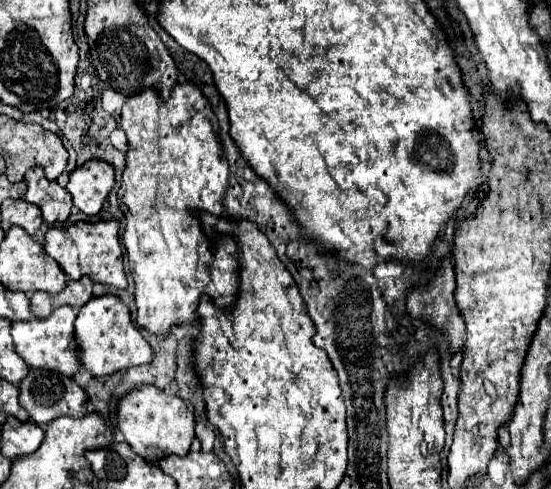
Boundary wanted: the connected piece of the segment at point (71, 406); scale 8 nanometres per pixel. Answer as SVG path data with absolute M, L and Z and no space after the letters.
M29 369L27 377L19 383L19 403L35 423L45 427L49 421L69 415L69 417L85 417L87 413L87 395L85 391L71 379L55 371L43 371L43 369Z

